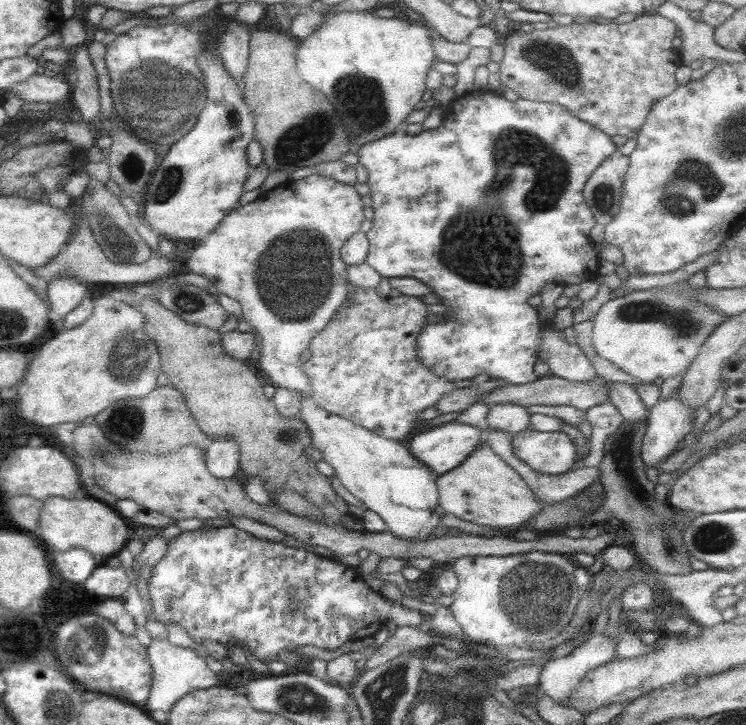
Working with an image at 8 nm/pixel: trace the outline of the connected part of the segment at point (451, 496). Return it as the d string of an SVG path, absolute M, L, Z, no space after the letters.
M485 440L455 468L438 475L435 484L440 512L497 530L516 528L519 524L524 524L545 505L533 496L533 492L521 480L521 476L488 448Z

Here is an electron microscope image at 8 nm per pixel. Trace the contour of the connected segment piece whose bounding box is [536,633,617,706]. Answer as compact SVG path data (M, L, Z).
M591 633L591 637L583 641L583 643L577 645L571 652L563 657L555 657L555 659L549 659L541 671L539 671L537 686L543 691L543 694L547 694L555 704L563 706L565 700L569 698L571 690L577 686L577 682L593 668L601 666L604 662L607 662L617 656L615 650L615 642L607 640L598 633Z

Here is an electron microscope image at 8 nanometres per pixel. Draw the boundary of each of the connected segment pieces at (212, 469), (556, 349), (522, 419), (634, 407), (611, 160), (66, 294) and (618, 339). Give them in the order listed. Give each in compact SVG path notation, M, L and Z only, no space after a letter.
M219 438L204 446L203 460L209 474L218 479L237 477L237 445L233 440Z
M543 328L539 351L538 360L547 364L552 377L579 383L595 378L594 369L581 347L563 343L559 331Z
M493 404L487 409L484 418L487 431L498 431L509 435L524 432L529 427L529 412L515 404Z
M608 382L605 385L608 402L617 409L622 416L622 421L633 423L633 421L647 422L649 408L641 404L641 400L634 387L619 382Z
M616 149L584 182L583 200L591 210L594 222L603 227L617 214L620 188L627 165L628 158Z
M57 276L49 280L45 291L51 312L61 318L73 311L89 293L85 282L77 282L73 276Z
M641 289L610 299L592 317L591 347L636 383L661 384L667 378L682 375L724 318L706 304L684 296L687 294Z

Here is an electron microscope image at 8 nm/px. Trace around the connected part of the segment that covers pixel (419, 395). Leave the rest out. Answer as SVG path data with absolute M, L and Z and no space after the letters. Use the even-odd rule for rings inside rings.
M353 287L354 292L352 294L347 294L344 302L348 304L343 307L342 304L340 308L334 312L334 316L328 320L328 324L320 331L317 335L313 336L307 344L307 348L311 353L311 357L307 362L302 363L302 370L305 375L307 375L307 381L309 381L309 392L311 392L311 399L313 403L319 408L325 408L325 412L329 412L332 415L337 415L341 418L355 423L355 425L365 428L369 432L377 434L377 436L384 437L387 440L401 440L402 438L407 438L413 434L413 430L418 432L421 430L421 425L423 422L421 419L417 418L417 413L422 411L424 408L429 408L432 406L435 408L435 404L443 394L450 392L451 390L459 387L463 383L445 380L445 378L439 378L435 376L433 372L427 371L415 357L417 348L415 348L415 339L417 339L417 334L419 330L427 326L425 323L425 315L429 316L429 312L425 311L425 304L423 304L417 297L407 297L399 296L399 298L390 298L389 296L381 297L380 294L374 292L374 289L363 289L358 287Z

